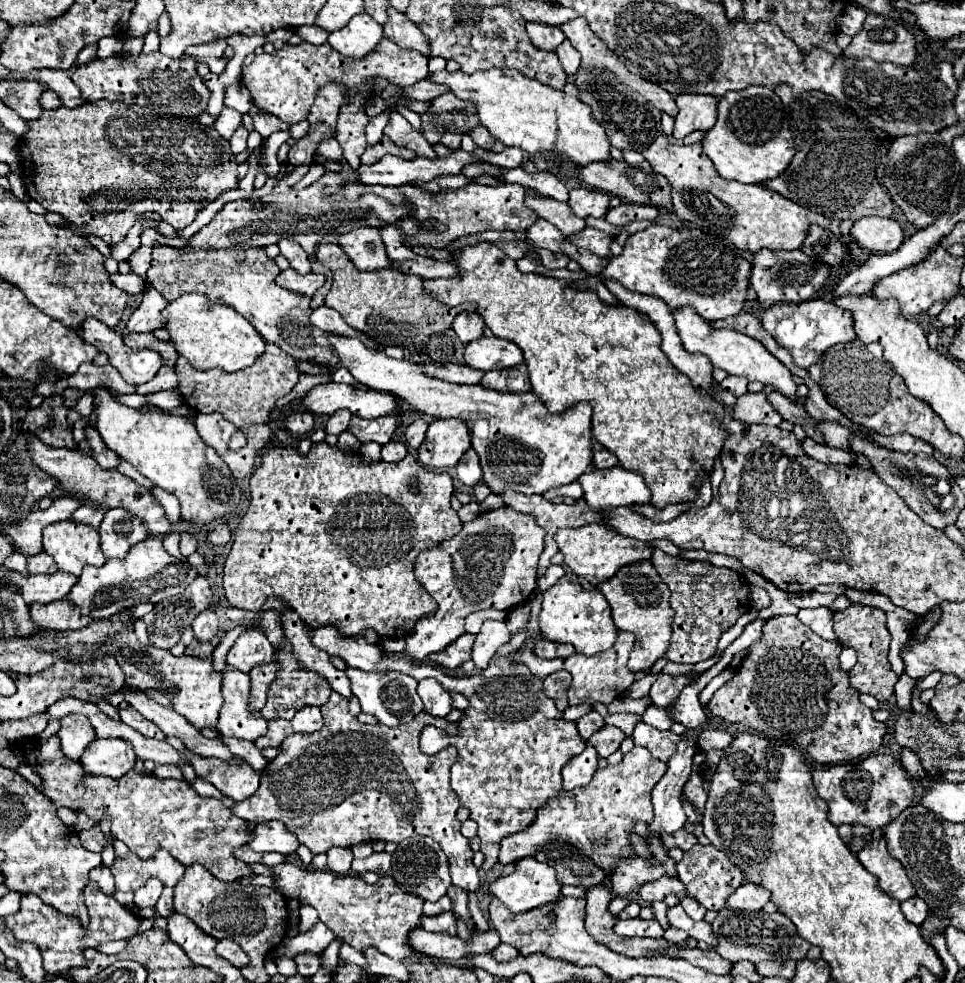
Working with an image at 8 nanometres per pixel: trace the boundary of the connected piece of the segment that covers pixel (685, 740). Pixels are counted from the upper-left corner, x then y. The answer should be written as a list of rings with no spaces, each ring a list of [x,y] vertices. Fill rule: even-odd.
[[[687,730],[683,734],[683,738],[677,742],[677,752],[669,758],[669,770],[665,772],[665,776],[657,782],[657,786],[653,788],[651,796],[653,796],[653,808],[655,808],[655,818],[653,822],[649,824],[649,830],[657,836],[661,834],[673,834],[675,830],[683,828],[687,816],[683,812],[683,806],[681,806],[681,790],[683,790],[683,784],[689,780],[691,776],[691,768],[693,768],[693,756],[697,752],[697,740],[699,740],[699,730]]]

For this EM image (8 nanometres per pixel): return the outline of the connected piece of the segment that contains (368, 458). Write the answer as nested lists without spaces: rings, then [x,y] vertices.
[[[375,442],[363,444],[359,452],[361,452],[361,458],[363,458],[365,462],[377,462],[377,460],[381,460],[381,446],[375,444]]]

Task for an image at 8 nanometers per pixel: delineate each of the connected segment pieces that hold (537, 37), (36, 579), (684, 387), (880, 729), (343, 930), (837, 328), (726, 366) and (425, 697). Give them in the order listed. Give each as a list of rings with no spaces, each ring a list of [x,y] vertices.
[[[527,22],[527,34],[535,46],[541,46],[541,50],[557,50],[557,46],[565,40],[565,34],[559,26],[541,22]]]
[[[7,572],[9,580],[13,582],[11,586],[21,590],[25,602],[55,602],[65,598],[71,588],[77,582],[77,576],[65,574],[65,572],[55,572],[51,576],[23,576],[19,572]]]
[[[491,242],[465,246],[457,252],[429,248],[429,258],[457,262],[457,274],[451,278],[425,280],[425,294],[449,306],[475,300],[477,314],[485,320],[485,326],[497,338],[511,340],[521,348],[533,392],[551,412],[559,414],[581,400],[591,402],[595,440],[613,452],[623,468],[643,476],[651,490],[651,504],[655,508],[691,502],[695,498],[695,478],[701,470],[713,470],[713,462],[723,448],[723,406],[709,396],[701,396],[689,378],[673,368],[661,350],[661,334],[657,334],[649,318],[637,314],[637,310],[625,310],[625,306],[607,306],[593,290],[579,290],[575,282],[523,274],[517,270],[515,260]]]
[[[797,616],[767,620],[763,626],[763,640],[751,646],[749,656],[743,658],[735,676],[713,694],[707,708],[727,722],[743,724],[773,742],[803,750],[813,762],[845,764],[851,760],[863,760],[879,750],[883,736],[887,734],[887,726],[873,720],[871,710],[861,704],[857,690],[849,686],[849,674],[839,668],[839,654],[839,642],[819,638],[809,626],[801,624]]]
[[[291,862],[273,866],[271,870],[275,872],[275,880],[279,882],[279,890],[283,894],[309,902],[319,912],[321,922],[325,922],[329,930],[333,930],[335,936],[345,940],[349,946],[357,950],[373,946],[395,960],[431,960],[429,956],[413,950],[409,944],[409,934],[415,928],[421,928],[419,918],[423,914],[423,900],[405,892],[391,876],[381,876],[375,884],[367,884],[353,874],[341,876],[333,872],[313,872]]]
[[[807,300],[799,304],[775,304],[763,314],[763,328],[779,342],[779,346],[791,352],[791,356],[795,358],[795,364],[801,368],[813,366],[827,348],[839,342],[851,342],[857,338],[853,330],[851,312],[825,300]]]
[[[689,306],[673,310],[673,316],[675,316],[675,322],[677,322],[677,332],[681,336],[683,348],[687,352],[707,354],[707,358],[713,362],[715,368],[723,368],[731,376],[745,376],[749,382],[759,380],[765,386],[769,386],[773,390],[779,390],[781,394],[789,396],[789,400],[797,400],[795,398],[797,384],[793,382],[791,372],[773,354],[769,354],[767,348],[759,340],[755,340],[751,336],[745,336],[741,332],[735,332],[735,330],[713,328],[711,322],[707,322],[705,318],[695,314],[695,310],[691,310]]]
[[[433,678],[421,680],[417,686],[417,694],[421,696],[427,714],[443,718],[451,712],[451,696],[447,690],[443,690],[443,686],[437,680]]]

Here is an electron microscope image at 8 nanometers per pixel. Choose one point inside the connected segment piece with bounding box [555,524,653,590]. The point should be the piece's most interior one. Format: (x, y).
(592, 553)

